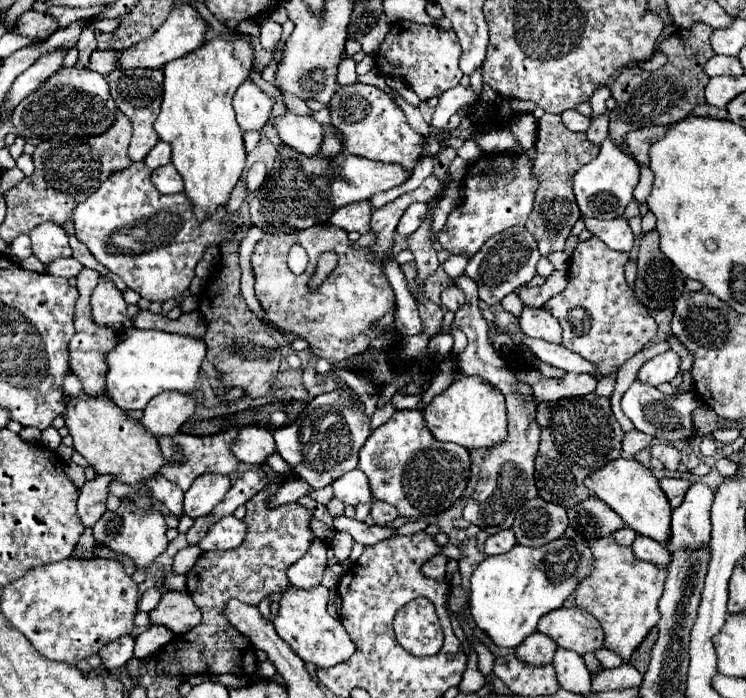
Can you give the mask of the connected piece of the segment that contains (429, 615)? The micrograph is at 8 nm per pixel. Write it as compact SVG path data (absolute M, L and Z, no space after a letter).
M415 598L401 608L395 614L393 630L399 644L413 656L435 656L443 648L443 630L427 598Z

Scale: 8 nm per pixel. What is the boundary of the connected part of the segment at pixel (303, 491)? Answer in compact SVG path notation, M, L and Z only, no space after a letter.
M295 478L295 480L285 482L269 502L271 502L271 506L287 504L287 502L297 502L301 496L309 496L311 492L313 492L313 488L305 480Z

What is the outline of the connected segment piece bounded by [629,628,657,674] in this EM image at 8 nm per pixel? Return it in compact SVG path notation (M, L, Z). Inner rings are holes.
M653 628L653 630L645 636L645 640L637 646L637 650L631 654L629 664L635 666L641 674L647 672L647 664L649 664L649 660L651 660L651 648L653 648L655 640L657 640L657 628Z

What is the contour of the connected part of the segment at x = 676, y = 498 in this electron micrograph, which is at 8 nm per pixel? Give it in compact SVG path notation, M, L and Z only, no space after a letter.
M675 478L661 480L661 488L667 494L667 498L669 498L669 502L671 502L673 508L677 508L683 502L685 492L687 492L689 486L691 486L691 482L689 480L683 480L683 478L679 478L679 480L675 480Z

